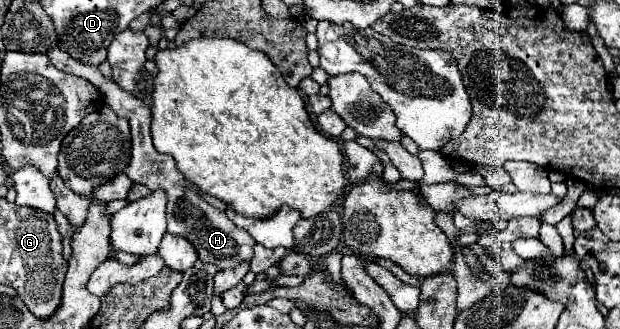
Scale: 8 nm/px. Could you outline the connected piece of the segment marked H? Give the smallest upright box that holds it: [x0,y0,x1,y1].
[49,48,255,270]

